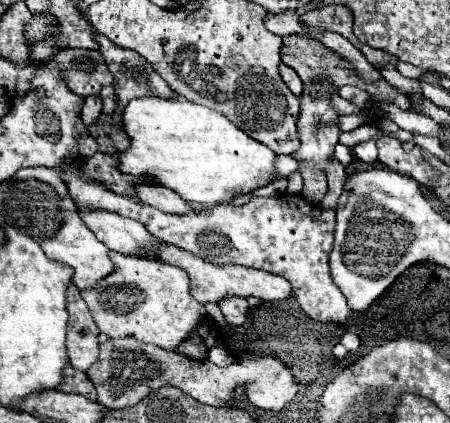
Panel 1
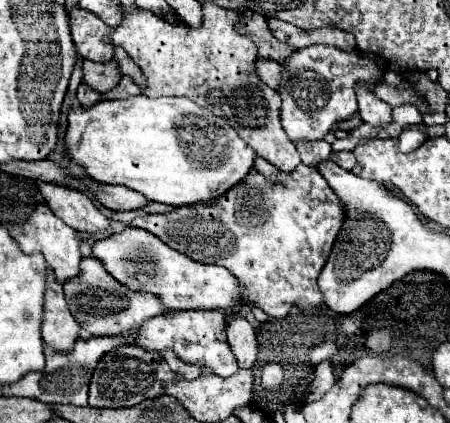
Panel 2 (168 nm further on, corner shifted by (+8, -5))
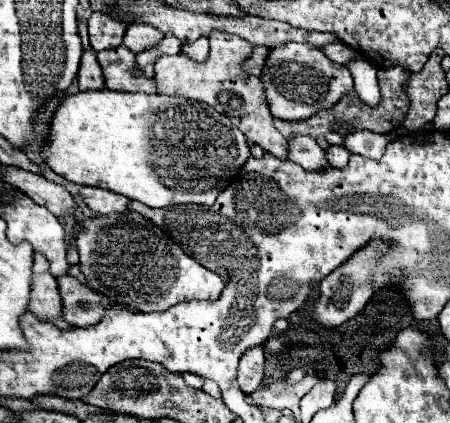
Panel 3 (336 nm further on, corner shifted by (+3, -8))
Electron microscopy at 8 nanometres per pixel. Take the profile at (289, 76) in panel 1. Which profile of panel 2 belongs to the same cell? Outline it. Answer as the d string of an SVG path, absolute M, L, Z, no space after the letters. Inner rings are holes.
M258 57L258 61L256 61L256 75L260 77L260 81L270 85L272 89L276 89L276 85L280 83L280 69L282 69L282 65L272 59Z

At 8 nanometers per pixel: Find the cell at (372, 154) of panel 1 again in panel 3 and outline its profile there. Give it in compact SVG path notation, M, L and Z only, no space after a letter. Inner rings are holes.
M329 146L327 148L327 160L333 168L345 168L349 160L349 152L343 146Z

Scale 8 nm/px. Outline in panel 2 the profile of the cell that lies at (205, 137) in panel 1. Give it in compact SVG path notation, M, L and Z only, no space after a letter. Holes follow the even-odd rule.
M136 95L128 99L98 101L90 107L72 107L68 113L68 129L64 137L64 157L84 169L84 175L108 185L124 185L142 193L146 199L182 207L212 201L246 177L254 165L256 153L240 139L224 117L216 117L208 109L196 105L188 97L150 99Z

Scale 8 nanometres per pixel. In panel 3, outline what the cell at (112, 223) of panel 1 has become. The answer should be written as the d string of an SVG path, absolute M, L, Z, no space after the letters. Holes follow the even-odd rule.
M3 166L1 180L13 184L21 192L25 192L33 202L45 206L55 216L75 216L75 212L79 210L73 194L69 194L65 186L55 184L33 172L15 166Z

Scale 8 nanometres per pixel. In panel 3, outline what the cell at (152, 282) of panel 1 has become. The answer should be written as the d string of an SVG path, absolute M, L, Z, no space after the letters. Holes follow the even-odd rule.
M65 274L57 278L57 282L59 282L61 298L63 298L65 320L77 328L99 324L105 312L121 306L109 300L107 296L101 296L93 288L89 288L89 284L85 284L85 278L79 280L75 276Z

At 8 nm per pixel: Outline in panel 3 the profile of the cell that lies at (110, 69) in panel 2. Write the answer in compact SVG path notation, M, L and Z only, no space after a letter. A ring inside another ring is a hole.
M119 46L115 50L105 50L97 54L99 66L103 70L105 86L109 90L121 90L121 92L155 92L155 80L145 78L135 62L135 54L131 54L125 46Z

